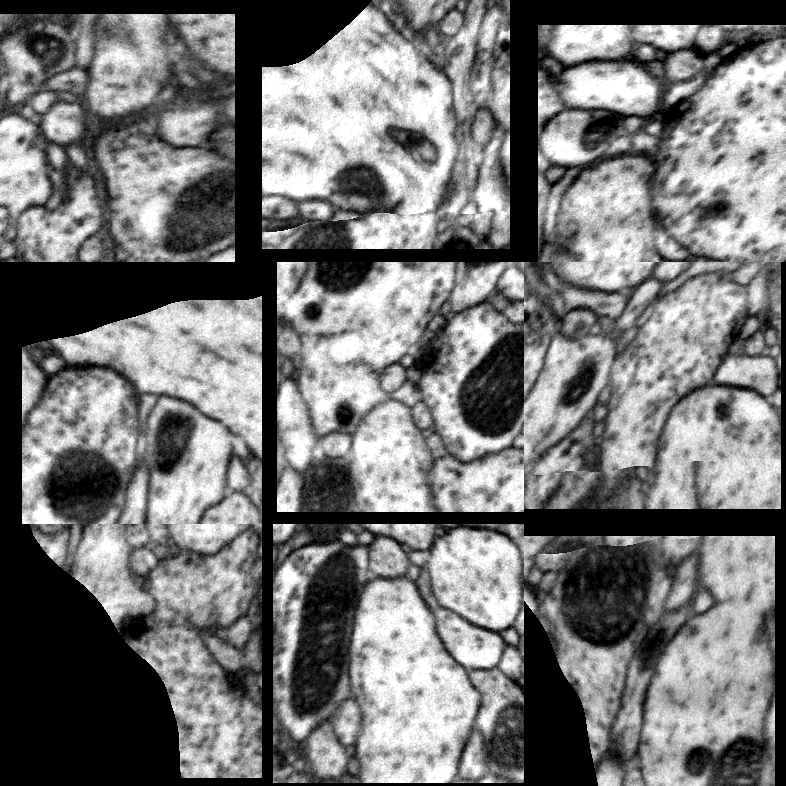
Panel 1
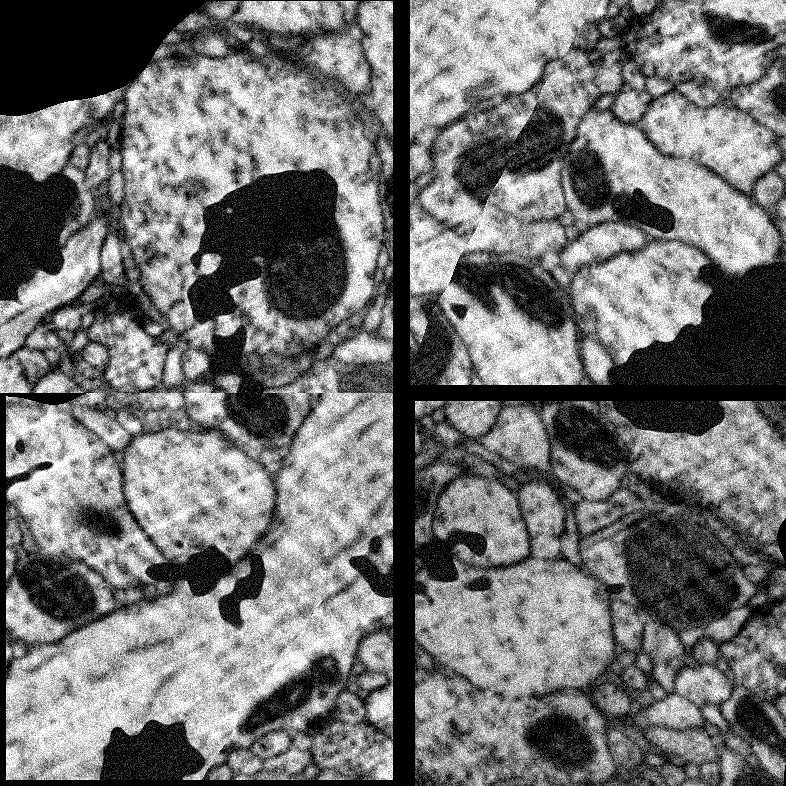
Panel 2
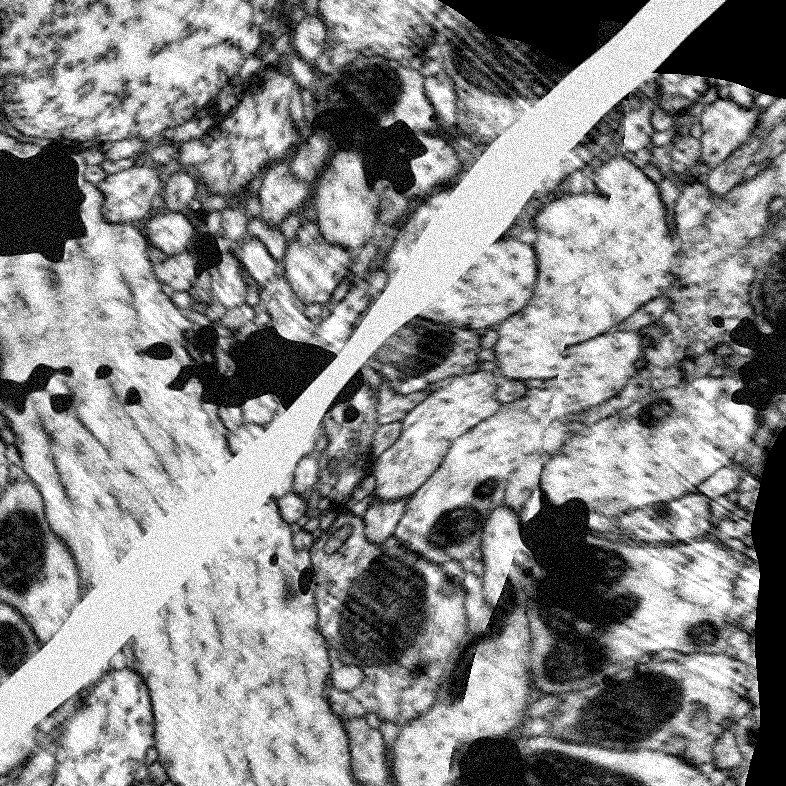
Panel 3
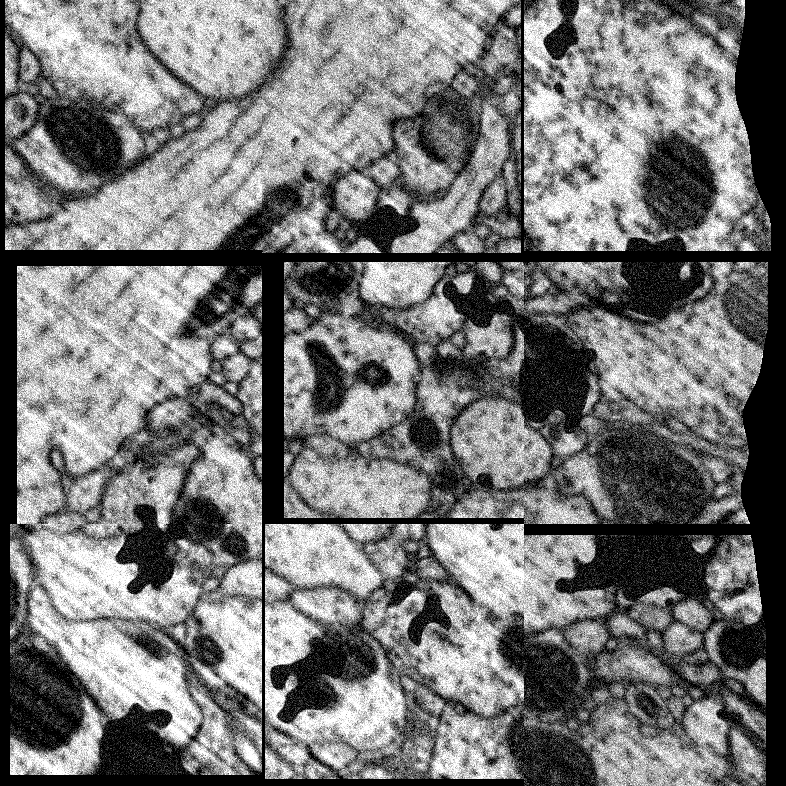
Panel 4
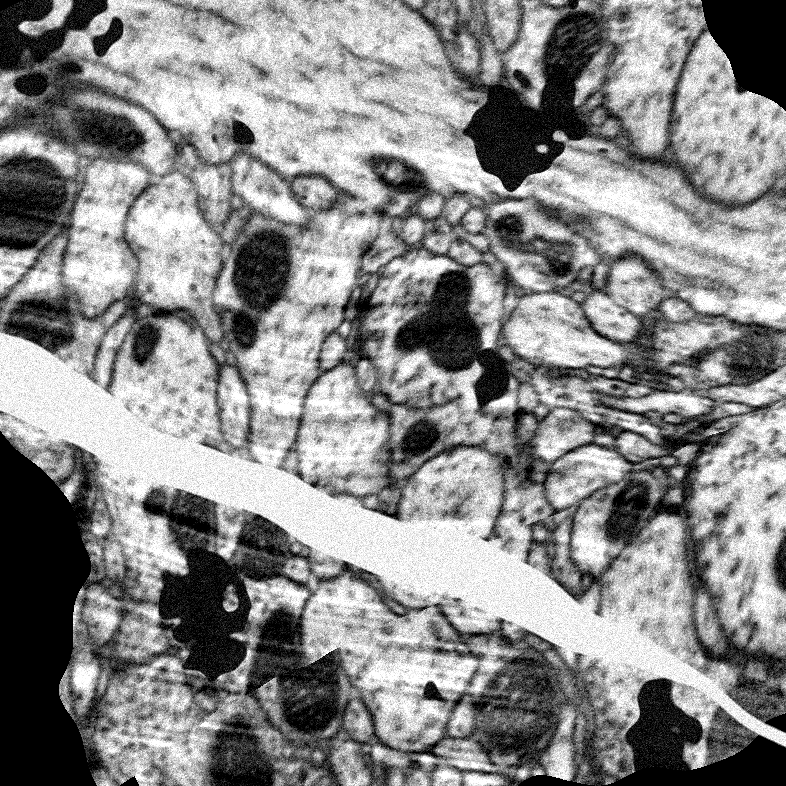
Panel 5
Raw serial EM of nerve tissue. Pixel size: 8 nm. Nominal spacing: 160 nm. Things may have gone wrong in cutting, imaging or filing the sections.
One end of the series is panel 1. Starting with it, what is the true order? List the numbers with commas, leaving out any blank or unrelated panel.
1, 5, 4, 2, 3

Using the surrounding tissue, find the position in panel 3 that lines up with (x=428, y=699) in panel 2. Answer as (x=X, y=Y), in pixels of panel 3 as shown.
(x=651, y=336)

